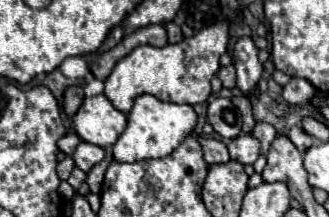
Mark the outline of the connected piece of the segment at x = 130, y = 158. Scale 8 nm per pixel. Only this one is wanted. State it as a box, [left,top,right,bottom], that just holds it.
[112,95,196,163]

